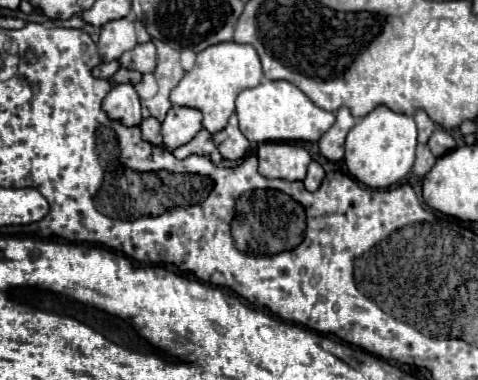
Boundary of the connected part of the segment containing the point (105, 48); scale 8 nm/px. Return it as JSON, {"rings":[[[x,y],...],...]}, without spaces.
{"rings":[[[119,18],[101,26],[101,38],[97,42],[97,48],[103,62],[117,60],[123,52],[133,50],[135,46],[135,22],[131,18]]]}

